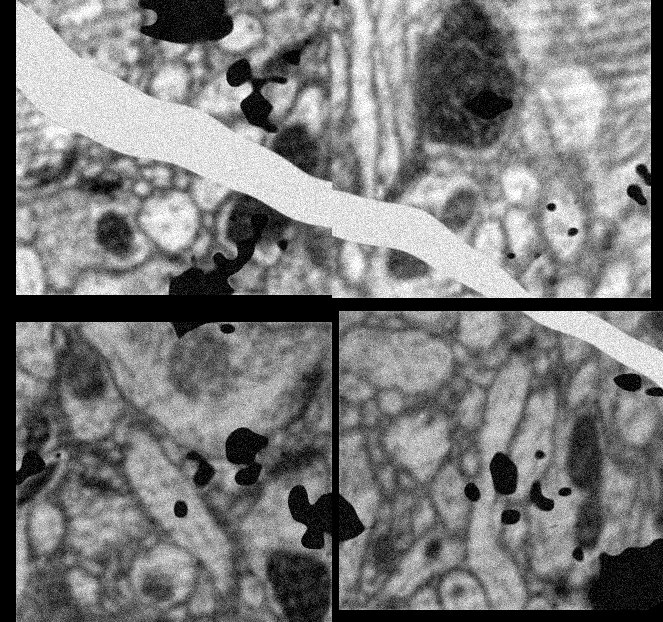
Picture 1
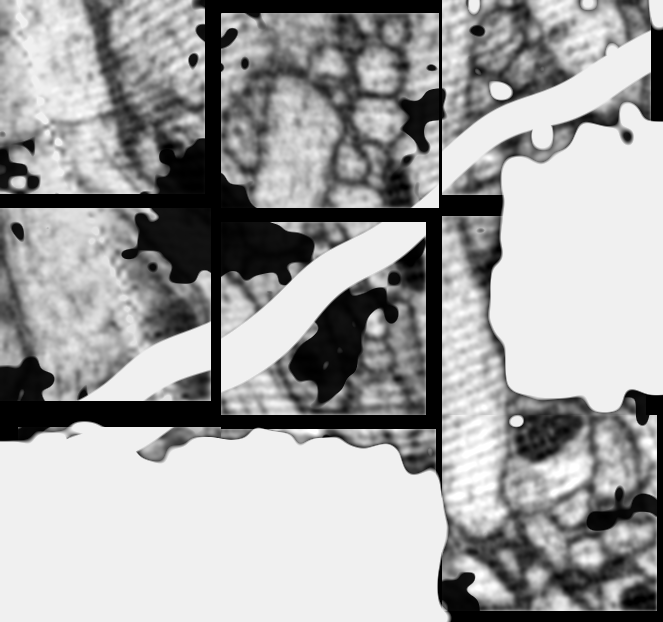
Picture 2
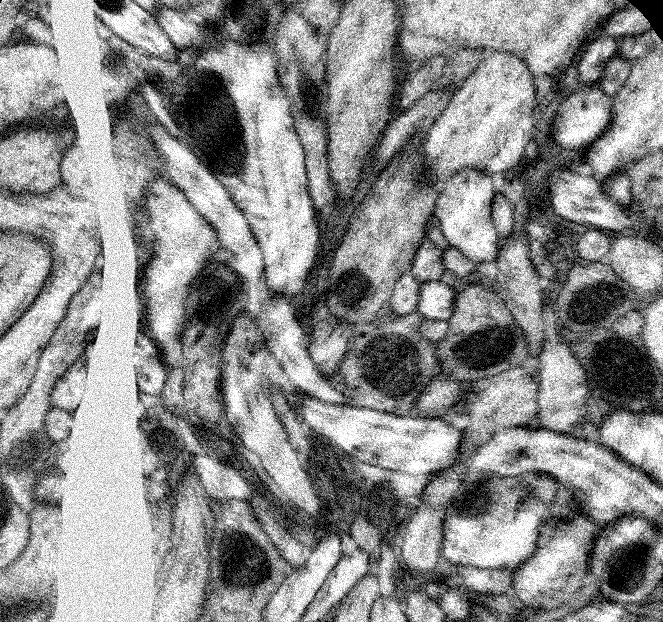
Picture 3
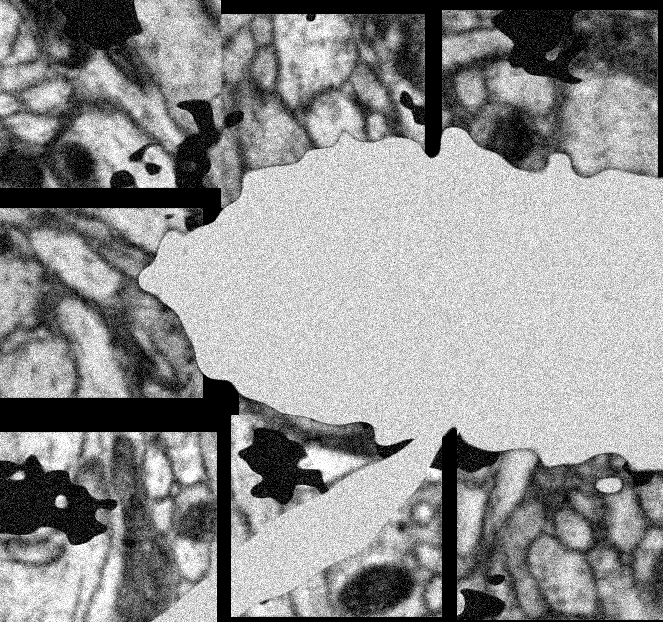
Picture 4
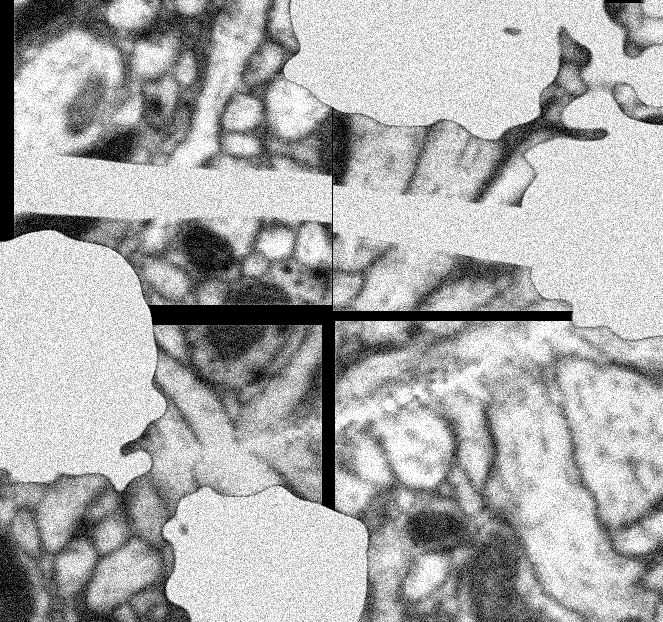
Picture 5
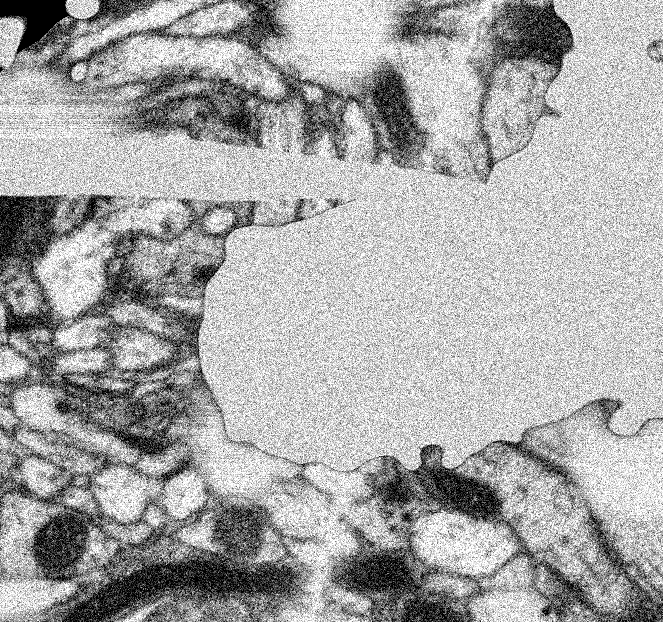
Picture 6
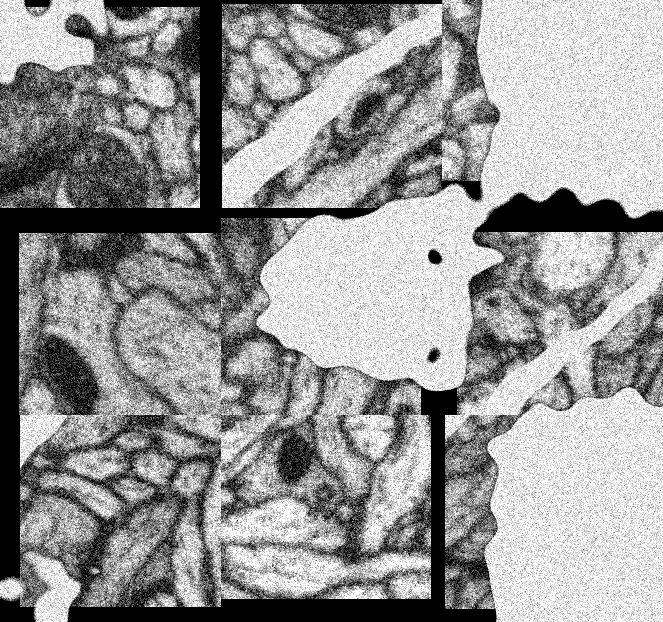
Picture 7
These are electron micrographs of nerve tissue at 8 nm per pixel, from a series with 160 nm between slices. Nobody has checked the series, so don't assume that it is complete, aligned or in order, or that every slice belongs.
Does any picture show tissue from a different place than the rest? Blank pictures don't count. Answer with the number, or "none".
1

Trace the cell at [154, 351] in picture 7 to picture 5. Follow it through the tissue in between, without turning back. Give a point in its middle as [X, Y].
[627, 427]

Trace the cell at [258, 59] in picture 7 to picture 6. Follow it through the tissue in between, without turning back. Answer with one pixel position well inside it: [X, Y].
[119, 488]

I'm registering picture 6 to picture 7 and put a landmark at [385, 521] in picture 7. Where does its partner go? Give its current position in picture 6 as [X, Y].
[270, 83]

